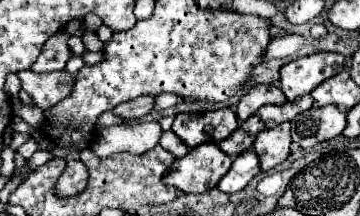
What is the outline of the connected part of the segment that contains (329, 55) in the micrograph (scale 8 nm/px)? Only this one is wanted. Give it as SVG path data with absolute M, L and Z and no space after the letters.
M316 52L280 68L280 86L288 100L310 94L318 84L344 70L344 56L336 52Z

